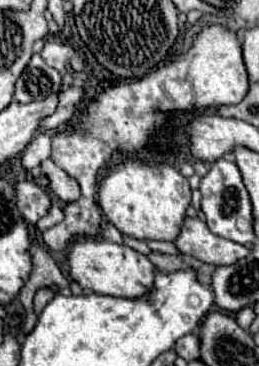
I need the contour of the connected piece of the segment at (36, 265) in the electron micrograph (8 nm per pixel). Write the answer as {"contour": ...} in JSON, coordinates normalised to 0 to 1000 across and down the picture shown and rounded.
{"contour":[[[147,672],[139,689],[124,694],[116,760],[77,792],[77,825],[100,847],[100,885],[77,891],[77,913],[108,913],[139,885],[139,852],[124,842],[124,814],[131,814],[139,792],[170,787],[170,781],[224,781],[232,792],[255,792],[263,776],[270,776],[263,760],[232,743],[232,732],[216,727],[216,716],[185,694],[185,683],[170,672]]]}

